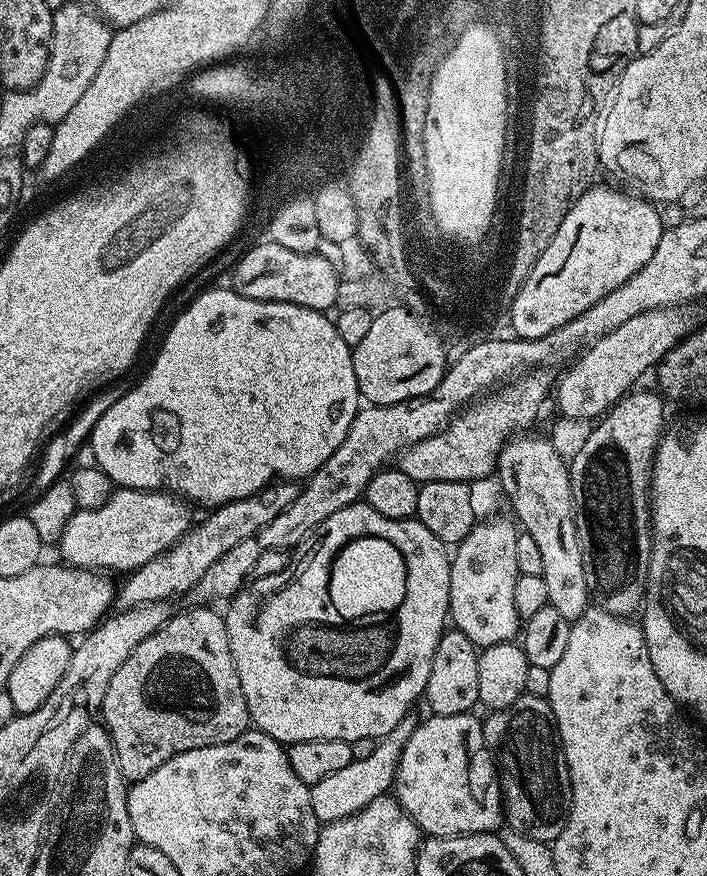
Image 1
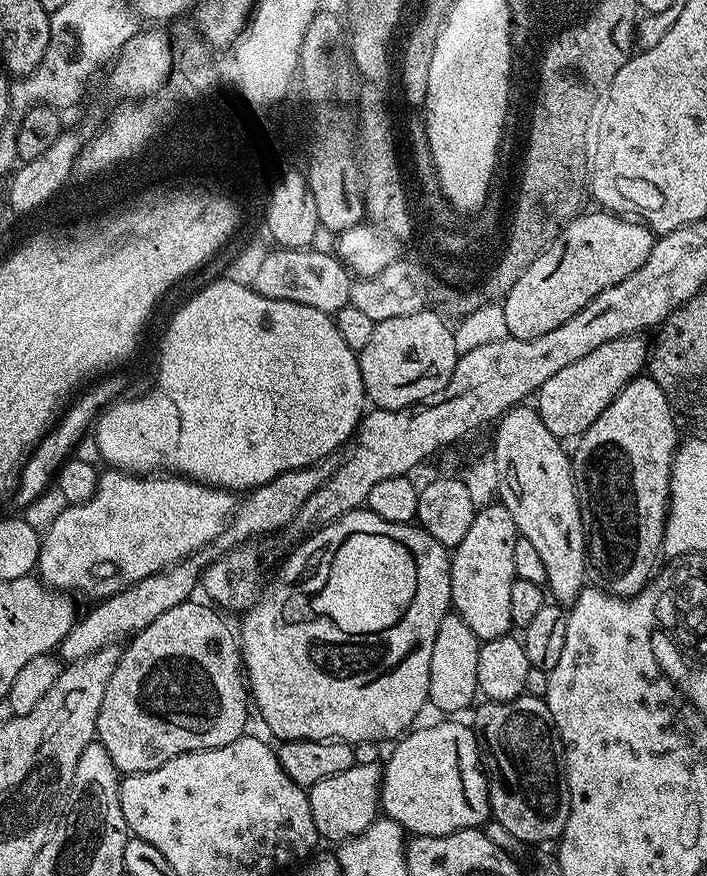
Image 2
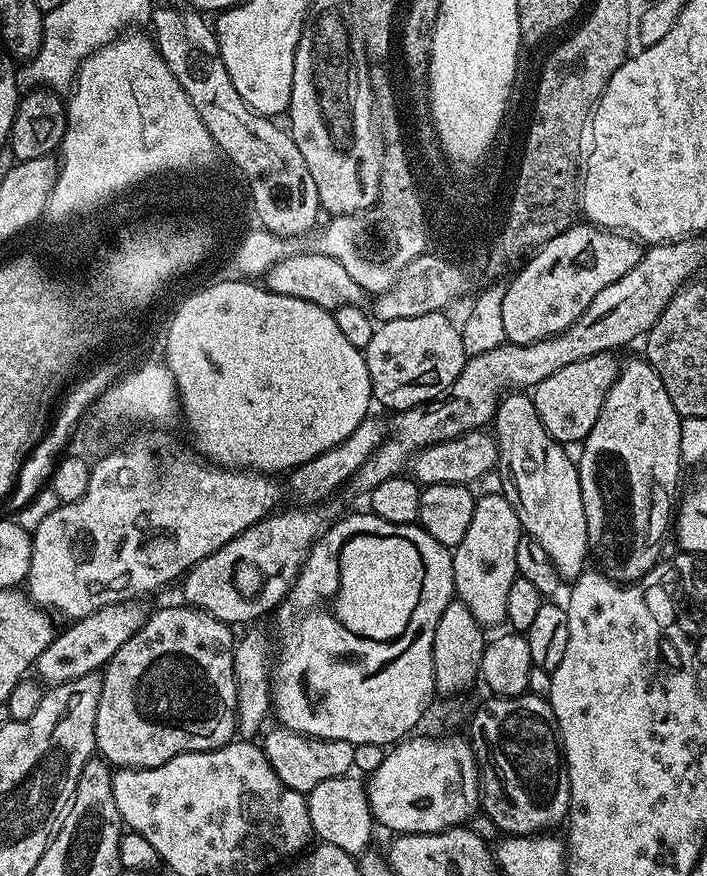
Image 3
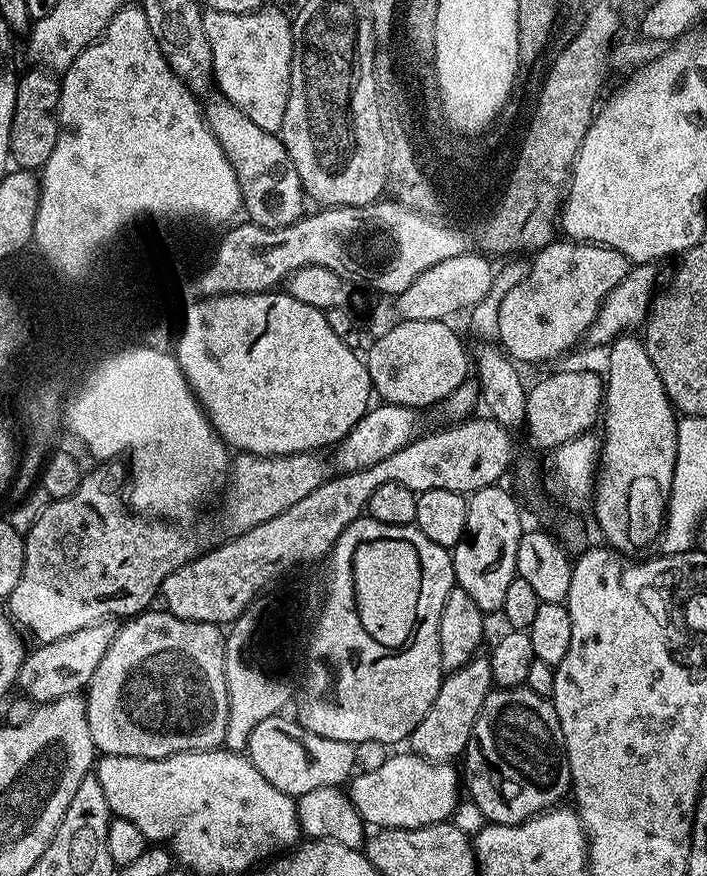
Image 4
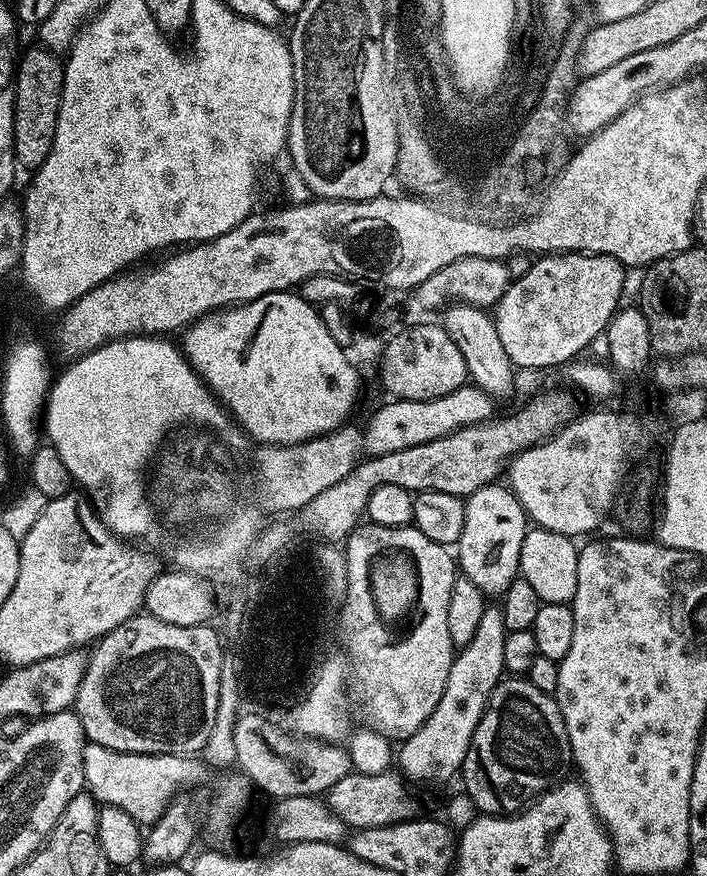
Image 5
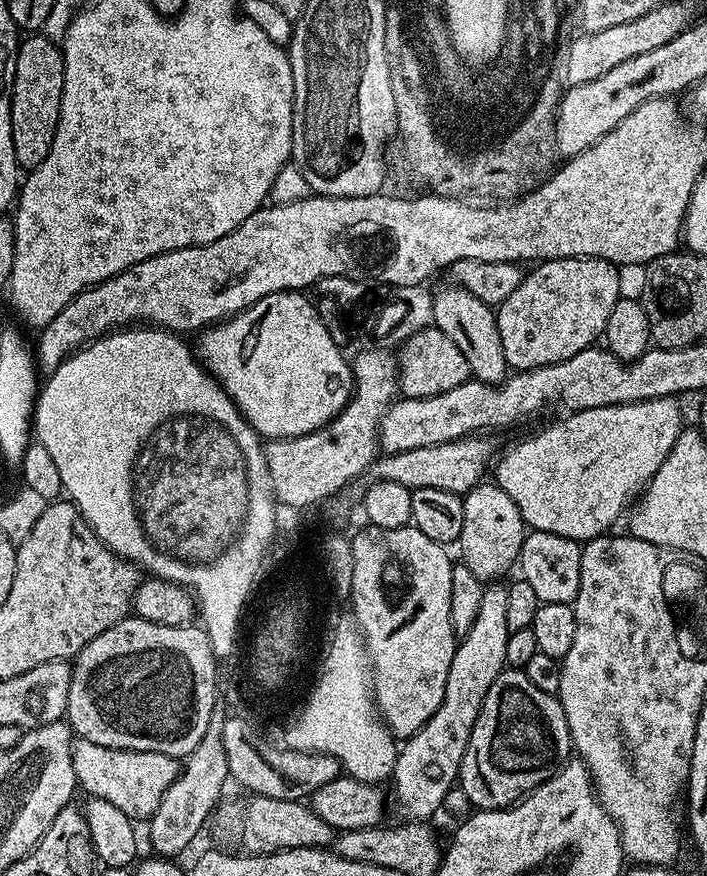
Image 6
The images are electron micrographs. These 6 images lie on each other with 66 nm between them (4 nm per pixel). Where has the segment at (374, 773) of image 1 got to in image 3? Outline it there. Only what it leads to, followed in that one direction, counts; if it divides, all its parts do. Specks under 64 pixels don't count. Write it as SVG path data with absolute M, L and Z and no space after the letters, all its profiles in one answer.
M359 775L326 778L326 782L318 782L318 786L314 786L314 790L310 790L306 795L312 835L317 841L338 846L338 850L353 854L363 853L367 849L364 847L372 840L374 821L368 805L368 789Z

